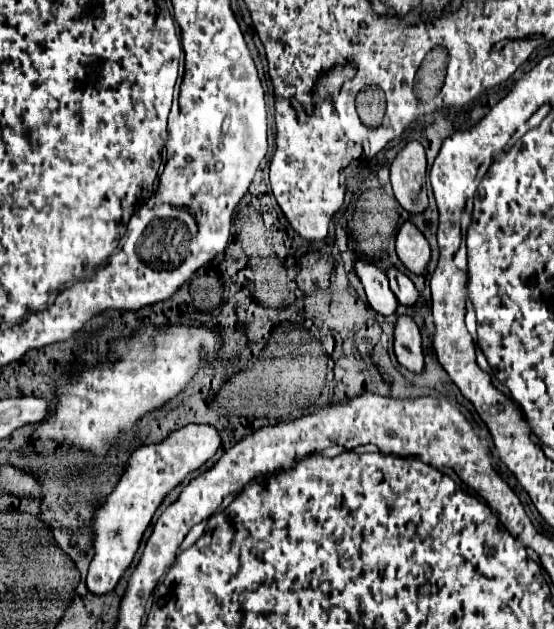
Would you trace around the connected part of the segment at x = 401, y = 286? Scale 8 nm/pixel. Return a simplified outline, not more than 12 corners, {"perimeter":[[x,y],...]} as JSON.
{"perimeter":[[396,268],[388,270],[390,290],[402,306],[420,298],[414,282]]}

